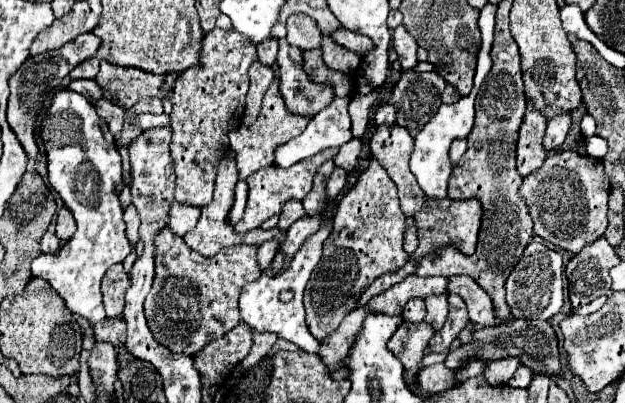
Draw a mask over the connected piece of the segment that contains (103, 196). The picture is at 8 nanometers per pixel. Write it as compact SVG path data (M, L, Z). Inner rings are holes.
M63 90L55 96L47 118L43 120L41 134L47 152L49 182L69 206L59 210L55 224L55 234L63 242L67 241L57 254L42 253L35 258L31 263L32 276L47 280L73 314L97 324L105 320L101 278L109 266L123 262L131 252L131 244L125 236L123 206L117 192L117 184L121 182L121 154L117 152L107 122L83 94L73 90Z

